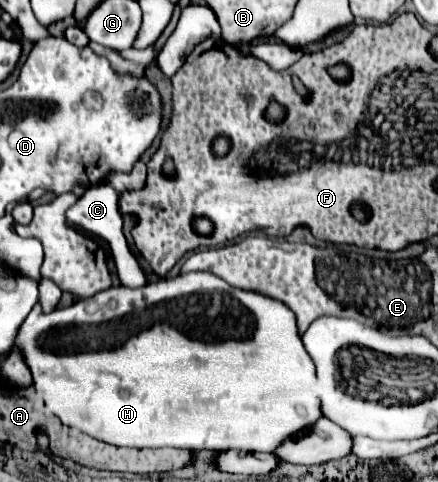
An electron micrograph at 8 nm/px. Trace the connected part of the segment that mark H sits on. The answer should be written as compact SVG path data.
M186 272L186 274L178 274L174 278L160 278L158 282L148 282L146 286L142 288L126 288L126 286L118 286L118 288L108 288L108 290L102 290L90 298L84 298L68 308L56 308L52 310L50 314L42 314L41 304L38 302L33 308L32 312L28 314L28 318L24 320L22 324L22 332L18 334L18 340L16 344L26 352L26 362L30 364L30 370L32 370L32 376L34 376L34 386L36 388L42 388L44 392L44 402L46 406L50 408L50 412L54 412L66 426L72 426L72 428L78 428L80 432L92 436L92 438L98 438L102 442L108 442L108 444L114 444L114 446L134 446L134 448L164 448L164 446L170 446L170 448L188 448L188 450L244 450L244 452L274 452L282 442L302 434L304 430L312 428L324 414L322 414L322 404L320 404L320 398L314 394L314 384L316 384L316 366L310 358L310 354L306 352L304 344L302 344L302 336L298 332L298 326L296 326L296 316L294 312L280 300L274 300L270 296L264 296L260 292L252 292L252 290L242 290L242 288L234 288L230 286L228 282L224 282L220 276L212 274L212 272Z

